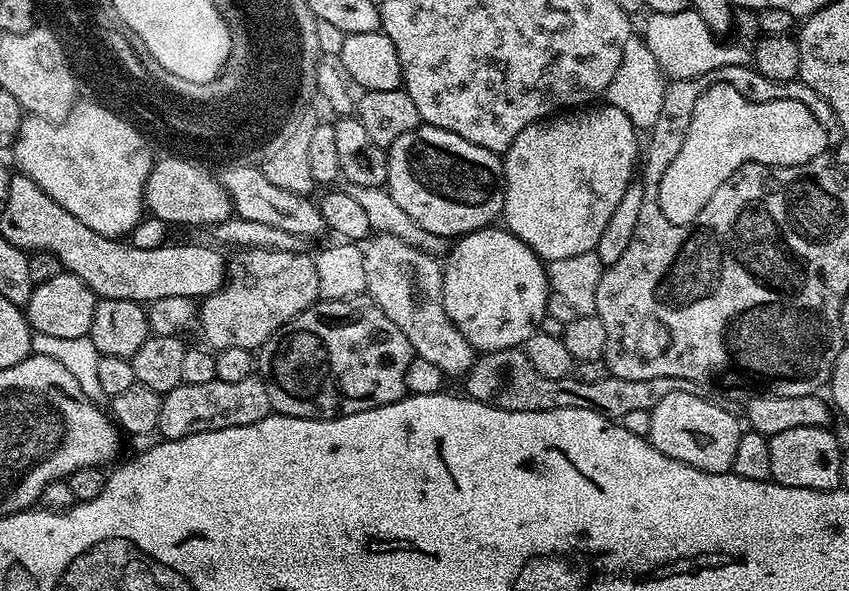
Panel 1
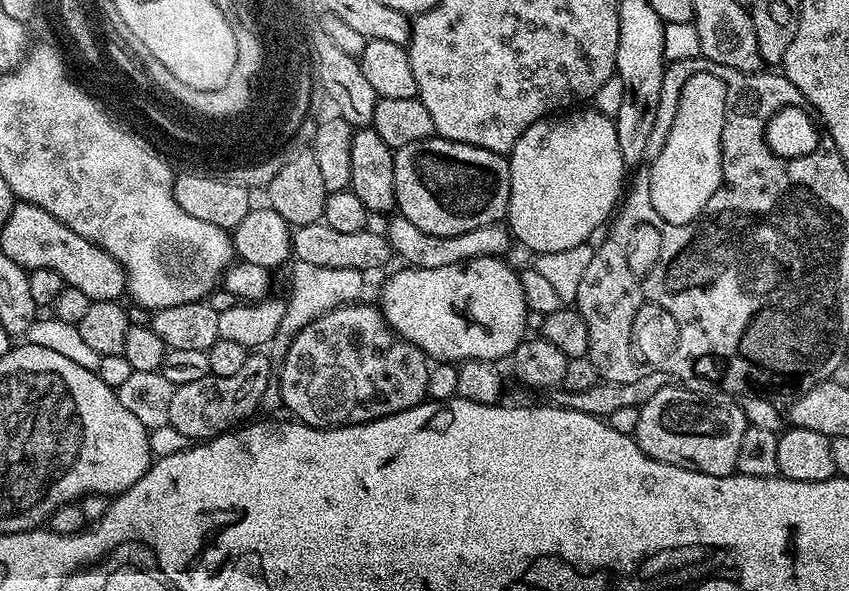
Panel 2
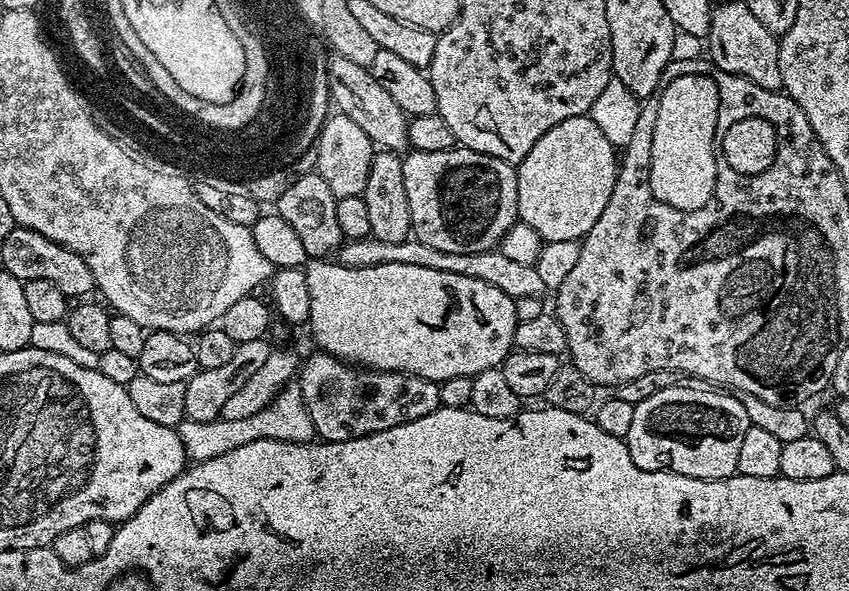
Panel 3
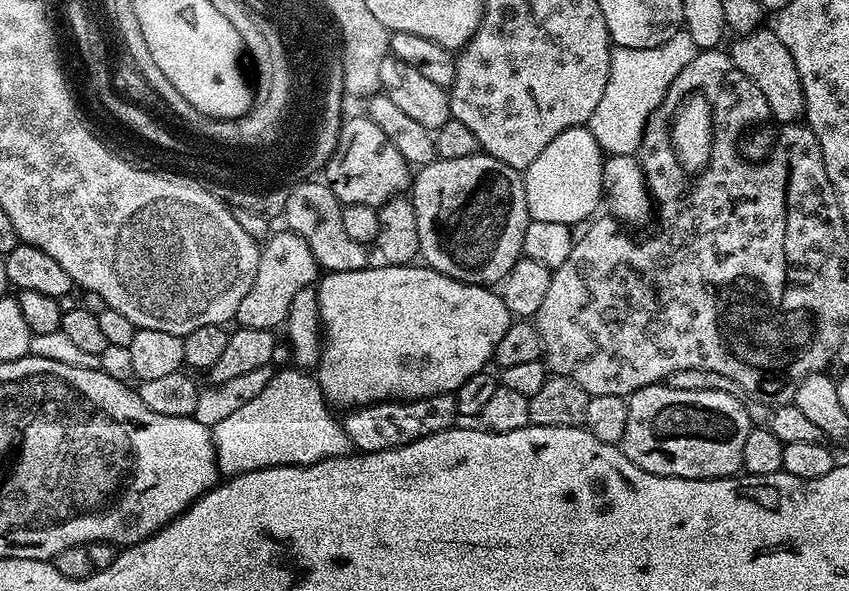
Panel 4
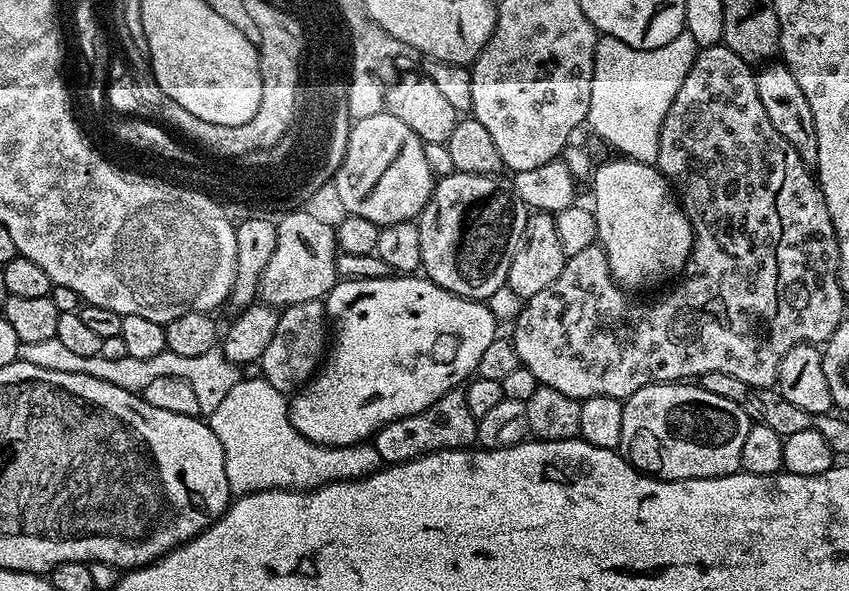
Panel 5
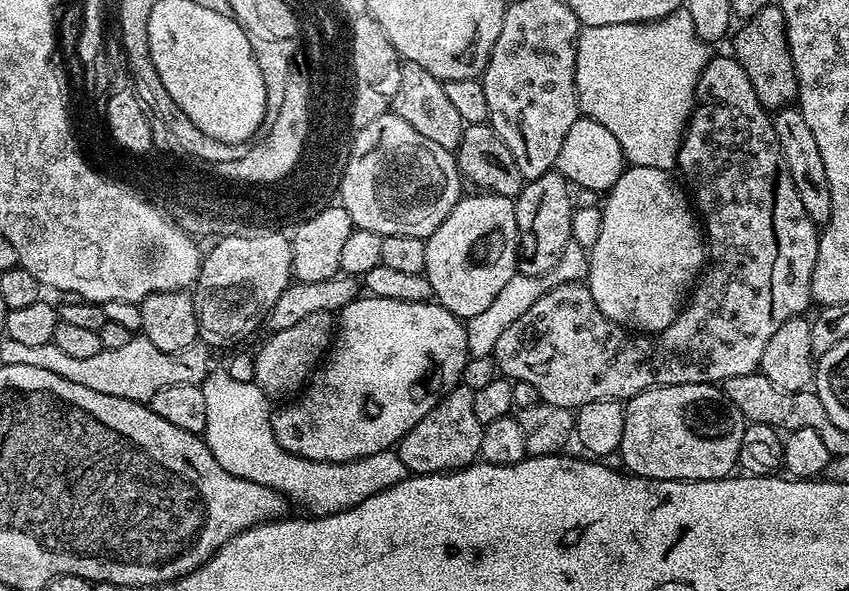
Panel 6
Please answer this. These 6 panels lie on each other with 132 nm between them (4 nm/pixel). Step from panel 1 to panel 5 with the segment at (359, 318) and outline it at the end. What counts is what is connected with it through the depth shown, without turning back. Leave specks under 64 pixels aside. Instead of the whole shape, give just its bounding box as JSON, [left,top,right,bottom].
[374,390,477,465]

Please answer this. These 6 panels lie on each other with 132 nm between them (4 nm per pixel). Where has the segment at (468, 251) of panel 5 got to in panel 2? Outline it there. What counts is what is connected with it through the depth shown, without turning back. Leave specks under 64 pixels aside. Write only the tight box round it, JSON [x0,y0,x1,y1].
[394,138,510,235]

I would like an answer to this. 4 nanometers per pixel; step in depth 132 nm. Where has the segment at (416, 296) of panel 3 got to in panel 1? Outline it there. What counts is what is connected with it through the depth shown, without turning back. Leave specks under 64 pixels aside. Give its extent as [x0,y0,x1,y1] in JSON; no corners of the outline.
[440,226,550,352]

